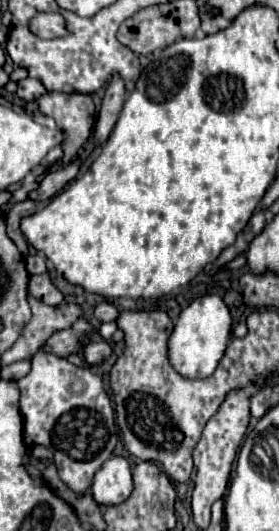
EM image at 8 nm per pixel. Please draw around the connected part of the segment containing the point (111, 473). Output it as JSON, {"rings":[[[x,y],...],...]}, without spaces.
{"rings":[[[111,457],[95,473],[91,495],[99,505],[123,503],[133,491],[131,465],[125,457]]]}

